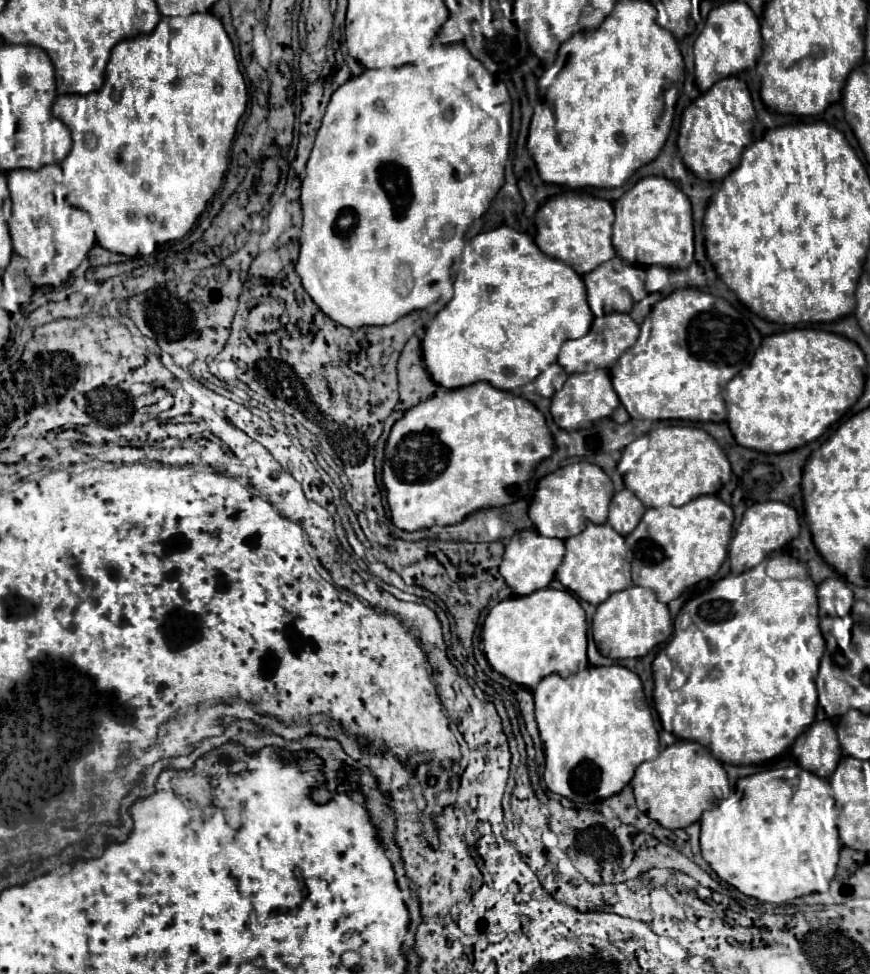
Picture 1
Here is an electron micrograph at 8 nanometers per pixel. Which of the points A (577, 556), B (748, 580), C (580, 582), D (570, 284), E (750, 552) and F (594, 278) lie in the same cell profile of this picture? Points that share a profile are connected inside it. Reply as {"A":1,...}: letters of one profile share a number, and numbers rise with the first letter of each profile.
{"A":1,"B":2,"C":1,"D":3,"E":4,"F":5}

